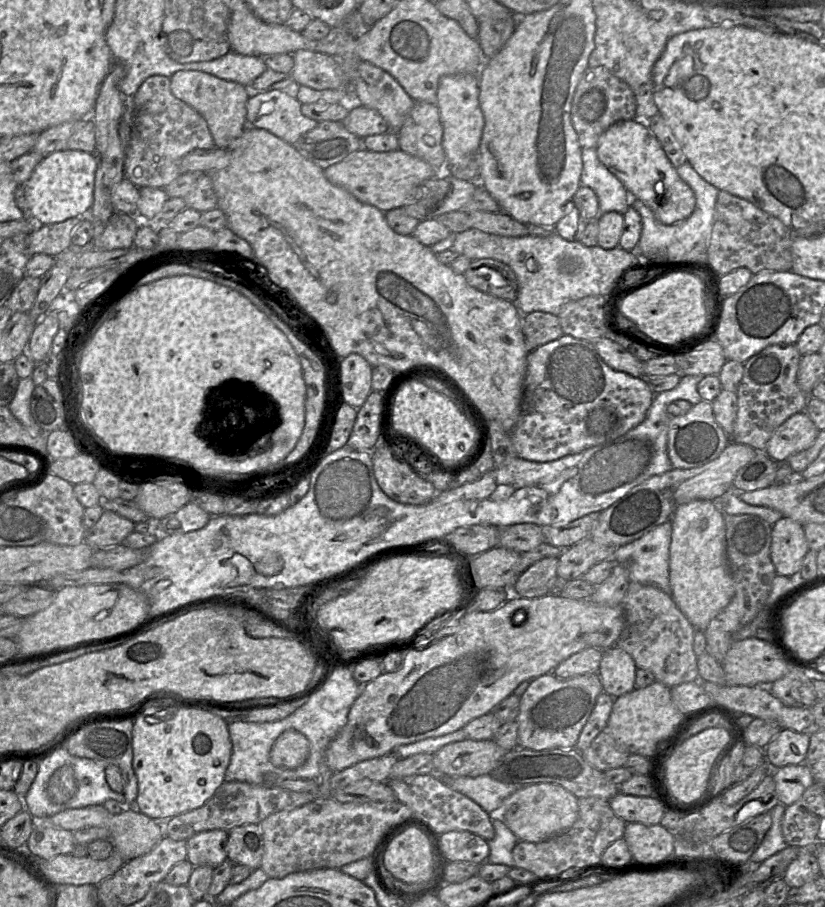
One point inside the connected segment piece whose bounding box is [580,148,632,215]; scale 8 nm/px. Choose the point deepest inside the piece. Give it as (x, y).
(612, 195)

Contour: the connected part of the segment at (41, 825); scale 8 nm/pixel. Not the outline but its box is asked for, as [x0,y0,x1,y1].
[25,818,75,859]

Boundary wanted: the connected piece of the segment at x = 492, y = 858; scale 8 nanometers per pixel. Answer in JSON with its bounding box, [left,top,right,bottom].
[486,815,518,868]

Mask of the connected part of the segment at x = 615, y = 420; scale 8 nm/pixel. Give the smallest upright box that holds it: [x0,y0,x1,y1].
[510,334,654,462]

